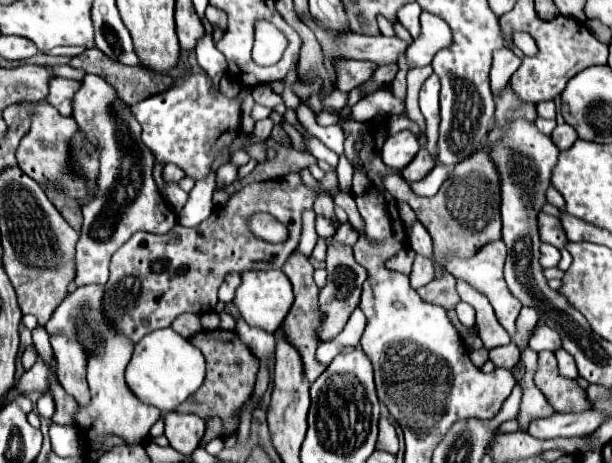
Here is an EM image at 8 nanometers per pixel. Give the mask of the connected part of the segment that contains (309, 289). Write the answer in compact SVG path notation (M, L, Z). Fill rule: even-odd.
M291 254L291 258L287 258L285 266L283 266L285 276L289 278L289 282L293 284L293 292L295 292L295 302L283 322L283 332L287 334L287 338L299 348L301 356L303 356L303 364L305 364L305 376L309 382L315 382L319 378L319 374L325 370L317 360L315 360L315 350L319 344L317 338L317 328L319 328L319 306L317 306L317 294L319 288L313 282L313 266L309 264L307 256L301 254Z

